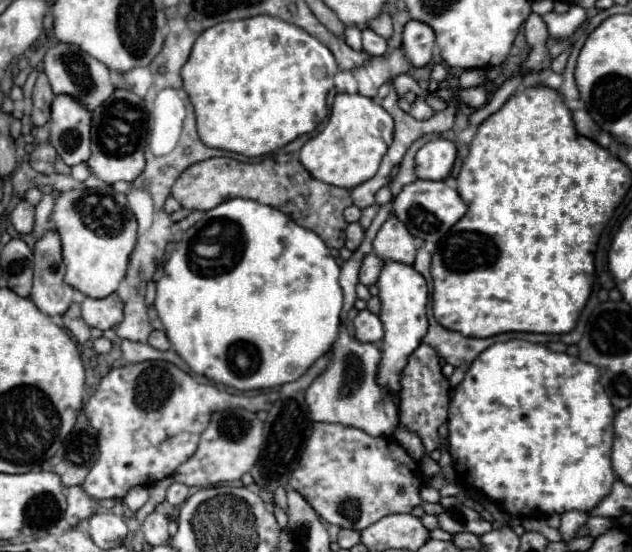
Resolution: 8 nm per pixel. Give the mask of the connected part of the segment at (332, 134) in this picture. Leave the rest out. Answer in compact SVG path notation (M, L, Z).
M338 93L332 103L332 113L326 127L300 149L300 163L322 183L352 189L376 175L380 161L392 143L394 121L388 111L374 99L364 95Z

